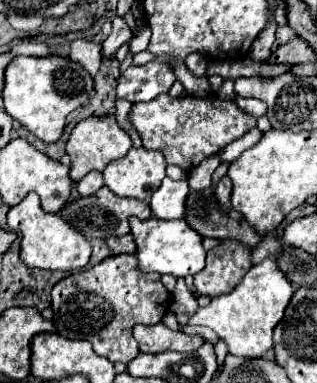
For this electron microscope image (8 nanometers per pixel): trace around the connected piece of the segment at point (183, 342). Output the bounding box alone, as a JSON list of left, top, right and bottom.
[134,324,204,354]

